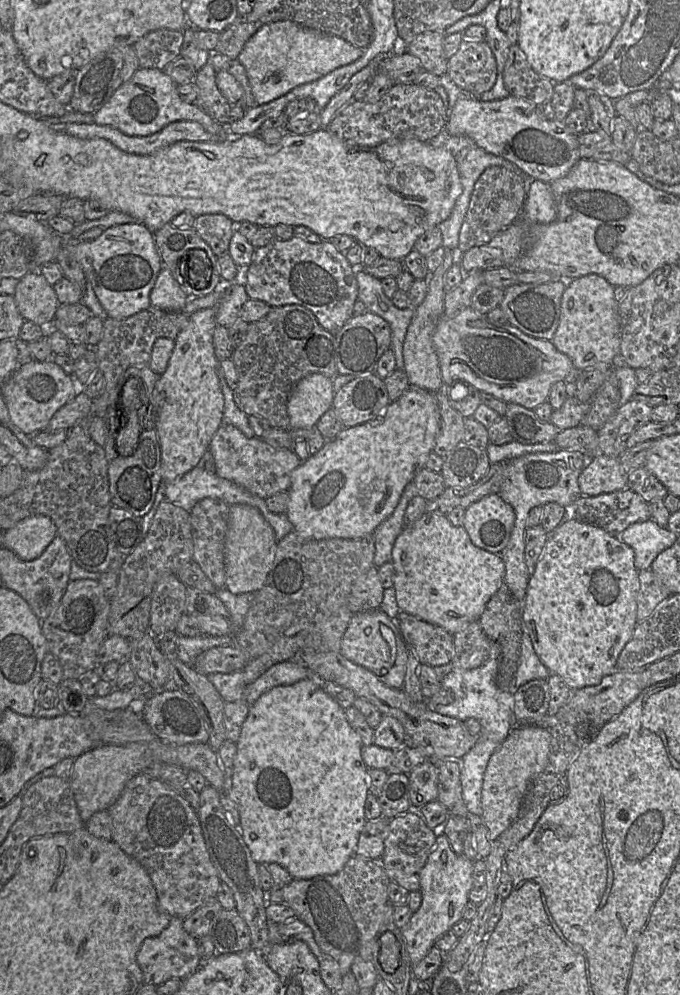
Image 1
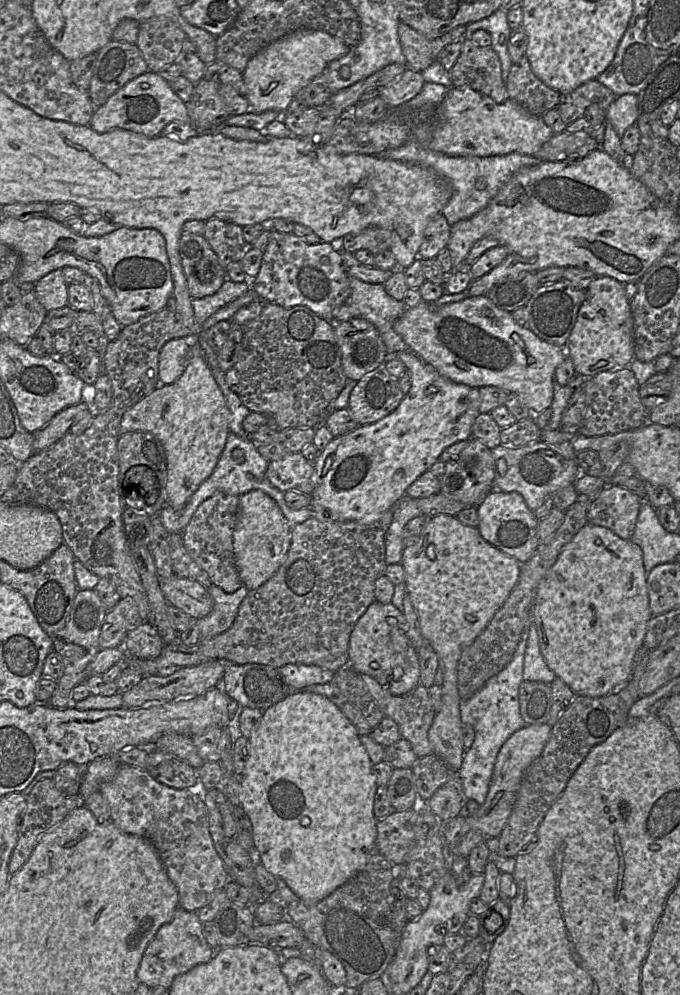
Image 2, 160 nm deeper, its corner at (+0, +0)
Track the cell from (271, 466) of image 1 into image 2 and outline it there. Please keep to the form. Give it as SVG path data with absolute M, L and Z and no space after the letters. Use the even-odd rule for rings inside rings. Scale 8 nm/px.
M301 452L270 461L266 477L275 488L282 492L295 490L311 495L317 485L314 466Z

